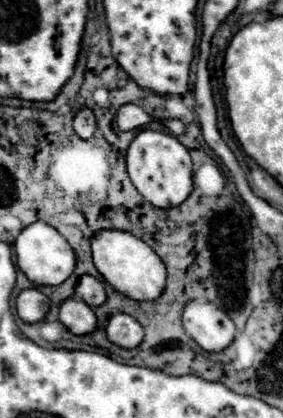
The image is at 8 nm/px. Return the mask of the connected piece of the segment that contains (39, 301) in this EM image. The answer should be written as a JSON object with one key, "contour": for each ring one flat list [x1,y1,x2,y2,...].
{"contour":[[28,288,18,294,16,308,18,308,18,316,24,322,30,322,30,324,40,322,50,308,50,298,36,288]]}

